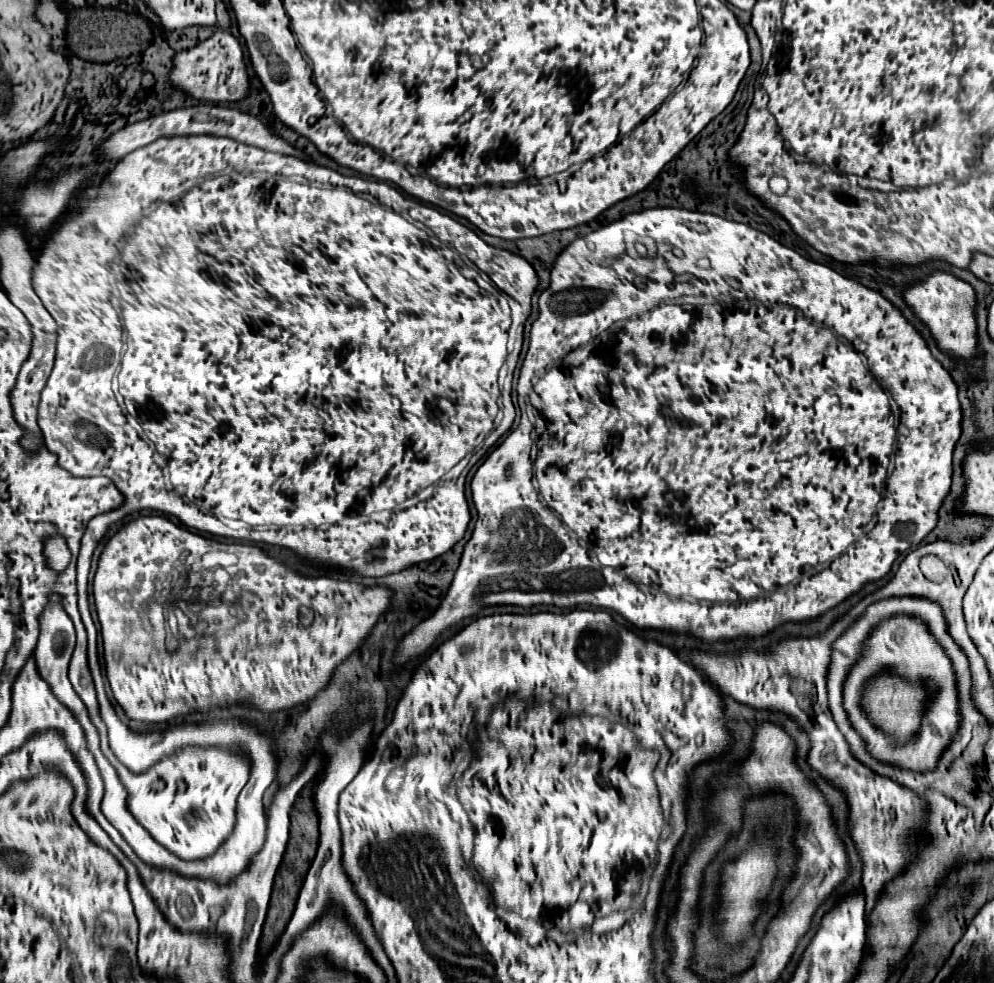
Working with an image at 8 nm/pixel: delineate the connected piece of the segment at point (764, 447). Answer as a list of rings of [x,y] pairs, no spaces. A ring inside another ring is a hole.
[[[673,208],[669,210],[669,216],[671,212],[673,212],[673,218],[657,216],[657,222],[653,222],[653,228],[649,226],[651,222],[647,218],[649,212],[641,212],[643,220],[641,220],[641,214],[631,214],[583,238],[577,238],[557,256],[551,268],[551,284],[539,296],[539,316],[531,324],[529,350],[523,360],[523,370],[519,378],[519,396],[527,396],[531,386],[533,390],[527,397],[518,397],[521,410],[518,427],[485,458],[485,462],[477,468],[471,480],[473,504],[477,508],[475,530],[471,534],[471,540],[463,548],[461,564],[439,608],[427,620],[423,620],[415,630],[411,630],[407,636],[401,638],[395,650],[395,656],[391,660],[397,670],[413,662],[415,658],[431,652],[443,630],[455,626],[463,618],[473,618],[475,614],[479,614],[481,608],[499,606],[499,604],[511,604],[511,606],[521,606],[521,608],[533,608],[537,604],[545,604],[545,606],[557,606],[557,608],[569,608],[569,610],[593,606],[593,608],[613,610],[621,614],[631,626],[639,630],[677,632],[677,634],[687,634],[709,644],[737,640],[743,636],[747,638],[767,636],[769,632],[773,632],[775,628],[787,622],[799,624],[799,622],[815,620],[827,614],[829,610],[833,610],[837,604],[845,602],[847,598],[859,594],[867,584],[885,578],[891,572],[893,562],[903,552],[915,550],[927,538],[927,534],[931,534],[931,530],[937,526],[937,520],[939,520],[937,512],[951,490],[953,450],[961,436],[963,412],[961,412],[961,404],[957,396],[959,388],[953,376],[941,366],[939,360],[933,358],[919,330],[903,316],[903,312],[897,306],[893,306],[879,292],[831,270],[825,264],[819,264],[801,256],[799,252],[779,244],[765,232],[759,232],[747,224],[739,224],[739,222],[705,214],[705,212]],[[641,276],[645,276],[645,292],[653,296],[651,300],[645,300],[641,296]],[[729,296],[749,298],[749,300],[735,298],[729,302],[719,302],[720,300],[728,301]],[[837,334],[841,334],[849,342],[837,340]],[[561,356],[565,356],[561,364],[553,364],[553,368],[545,370],[547,362],[551,360],[557,362],[561,360]],[[865,356],[867,356],[869,366],[865,366]],[[889,394],[901,408],[901,424],[899,424],[899,442],[897,442],[899,450],[895,456],[895,472],[887,478],[889,456],[893,454],[895,432],[897,432],[897,414],[891,408]],[[849,546],[851,546],[851,562],[833,562],[837,556],[845,554]]]

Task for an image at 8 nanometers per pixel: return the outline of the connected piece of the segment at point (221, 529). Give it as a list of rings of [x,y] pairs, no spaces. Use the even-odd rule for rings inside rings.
[[[181,136],[181,138],[159,138],[159,140],[155,140],[153,144],[149,144],[149,146],[145,146],[145,148],[139,148],[139,150],[127,154],[127,156],[117,164],[117,168],[115,168],[115,170],[113,170],[113,172],[111,172],[101,184],[97,184],[97,186],[89,186],[89,188],[85,188],[85,190],[81,192],[81,198],[79,198],[79,206],[77,206],[77,210],[71,212],[71,214],[65,218],[63,226],[61,226],[55,234],[49,236],[49,240],[47,240],[47,244],[45,244],[45,248],[43,248],[41,256],[39,256],[39,260],[37,260],[37,264],[35,264],[35,268],[33,268],[33,286],[35,286],[35,292],[39,294],[41,302],[45,304],[45,308],[49,310],[49,314],[55,318],[55,322],[57,322],[57,326],[59,326],[55,368],[53,368],[53,372],[51,372],[51,376],[49,376],[49,382],[47,382],[45,390],[41,392],[41,404],[39,404],[39,428],[41,428],[41,432],[45,432],[45,444],[47,444],[47,448],[49,448],[53,454],[59,456],[59,466],[65,468],[67,472],[71,472],[73,476],[107,476],[109,480],[113,480],[113,484],[115,484],[115,486],[123,492],[123,496],[125,496],[125,504],[123,504],[121,508],[113,510],[113,512],[97,515],[93,520],[89,520],[89,532],[85,532],[85,536],[83,536],[83,544],[81,544],[81,552],[79,552],[79,566],[77,566],[77,580],[79,580],[79,610],[81,610],[81,618],[83,618],[83,624],[85,624],[85,628],[87,628],[87,638],[89,638],[89,646],[87,646],[89,668],[91,668],[91,674],[93,674],[95,690],[97,690],[97,700],[99,700],[101,718],[103,718],[103,722],[107,724],[109,746],[111,746],[113,754],[119,758],[119,762],[121,762],[123,766],[127,766],[133,774],[147,772],[153,764],[159,764],[159,762],[165,760],[167,756],[173,756],[175,752],[179,752],[179,750],[183,750],[183,748],[187,748],[187,746],[193,746],[193,748],[195,748],[195,746],[203,746],[203,748],[225,748],[227,752],[245,752],[245,756],[251,758],[251,760],[249,760],[251,774],[249,774],[249,782],[247,782],[245,788],[241,790],[239,804],[237,804],[237,826],[235,826],[233,834],[229,836],[227,844],[223,844],[213,856],[209,856],[209,858],[205,858],[205,860],[185,862],[185,860],[179,860],[177,856],[173,856],[169,850],[161,848],[161,844],[153,842],[153,838],[149,836],[149,832],[147,832],[143,826],[139,826],[139,824],[135,822],[135,818],[133,818],[131,812],[127,810],[127,802],[125,802],[125,800],[127,800],[127,792],[125,792],[125,788],[123,788],[123,784],[121,784],[117,772],[113,770],[113,766],[107,762],[107,758],[105,758],[103,752],[99,750],[99,736],[97,736],[97,730],[95,730],[95,726],[89,722],[87,708],[85,708],[85,704],[79,700],[79,696],[75,694],[75,690],[71,688],[71,682],[69,682],[69,678],[67,678],[67,666],[69,666],[69,662],[67,662],[67,660],[61,660],[61,650],[63,650],[61,644],[63,644],[63,642],[59,642],[59,640],[61,640],[59,636],[63,636],[63,634],[61,634],[61,632],[63,632],[63,610],[61,610],[61,604],[59,604],[57,596],[51,598],[49,608],[47,608],[47,610],[43,612],[43,616],[41,616],[41,636],[39,636],[37,650],[35,650],[35,664],[37,664],[37,670],[41,672],[41,676],[45,676],[45,680],[49,680],[49,688],[53,688],[53,694],[57,696],[57,700],[61,700],[61,704],[65,704],[65,706],[73,712],[73,716],[77,716],[77,720],[81,720],[81,726],[85,728],[85,740],[87,740],[87,744],[89,744],[89,752],[93,752],[93,756],[95,756],[95,760],[97,760],[97,768],[99,768],[101,778],[103,778],[103,782],[105,782],[105,796],[103,796],[103,802],[101,802],[101,812],[103,812],[103,816],[105,816],[105,818],[107,818],[107,820],[109,820],[109,822],[121,832],[121,836],[127,840],[127,844],[133,848],[133,852],[135,852],[145,864],[149,864],[149,866],[153,866],[153,868],[157,868],[157,870],[173,870],[173,872],[177,872],[177,874],[181,874],[181,876],[201,878],[201,880],[213,880],[213,882],[217,882],[217,884],[221,884],[221,886],[229,886],[231,882],[235,882],[235,880],[237,880],[237,878],[249,868],[249,864],[253,862],[253,856],[255,856],[255,854],[263,848],[263,844],[265,844],[267,818],[265,818],[265,812],[263,812],[263,794],[265,794],[265,790],[271,786],[271,782],[273,782],[273,778],[275,778],[275,766],[277,766],[277,760],[275,760],[275,756],[273,756],[271,744],[269,744],[269,740],[267,740],[261,732],[257,732],[257,730],[251,728],[249,724],[243,724],[243,722],[237,722],[237,720],[217,720],[217,722],[205,722],[205,724],[171,726],[171,728],[167,730],[165,736],[155,736],[155,734],[139,734],[139,736],[137,736],[137,734],[133,734],[133,732],[131,732],[131,730],[129,730],[129,728],[117,718],[117,714],[115,714],[115,710],[113,710],[113,706],[111,706],[111,702],[107,700],[107,694],[105,694],[105,680],[103,680],[103,674],[101,674],[101,668],[99,668],[99,658],[97,658],[97,630],[95,630],[95,624],[93,624],[91,612],[89,612],[89,600],[87,600],[87,592],[85,592],[85,584],[87,584],[87,580],[89,580],[91,556],[93,556],[93,552],[95,552],[99,540],[103,539],[103,536],[107,534],[112,524],[123,522],[125,516],[131,514],[133,510],[159,510],[159,512],[169,512],[169,514],[177,516],[183,524],[187,524],[189,528],[195,528],[195,530],[199,530],[199,532],[209,532],[209,534],[215,534],[215,536],[225,536],[225,538],[235,538],[235,540],[253,540],[253,542],[265,542],[265,544],[279,544],[279,546],[291,548],[291,550],[295,548],[295,552],[297,552],[299,556],[309,558],[311,562],[317,562],[317,564],[333,564],[333,566],[345,568],[345,570],[349,570],[351,574],[357,574],[357,576],[363,576],[363,578],[381,578],[381,576],[385,576],[385,574],[399,572],[399,570],[405,570],[405,568],[409,568],[409,566],[413,566],[413,564],[417,564],[417,562],[433,560],[433,558],[445,554],[449,548],[453,548],[453,546],[463,538],[463,534],[465,534],[465,530],[467,530],[467,524],[469,524],[469,520],[471,520],[471,516],[469,516],[469,506],[467,506],[467,500],[465,500],[465,476],[467,476],[469,468],[475,464],[475,458],[477,458],[477,456],[479,456],[480,460],[489,451],[488,449],[493,447],[498,439],[505,435],[513,426],[515,419],[515,407],[511,398],[513,373],[522,350],[524,323],[531,312],[531,296],[533,296],[535,288],[539,286],[539,280],[537,280],[535,270],[531,268],[531,264],[529,264],[525,258],[515,256],[515,254],[511,254],[511,252],[507,252],[507,250],[499,250],[499,248],[493,248],[493,246],[485,244],[485,242],[483,242],[483,240],[481,240],[471,228],[467,228],[467,226],[455,222],[449,214],[443,214],[443,212],[435,210],[433,206],[427,206],[427,204],[423,204],[423,202],[419,202],[419,200],[415,200],[415,198],[403,196],[395,186],[391,186],[391,184],[387,184],[387,182],[365,180],[365,178],[359,178],[359,176],[341,176],[341,174],[337,174],[335,170],[319,168],[319,166],[307,164],[307,162],[303,162],[303,160],[297,160],[295,156],[285,156],[285,154],[277,154],[277,152],[267,152],[267,150],[261,150],[261,148],[255,148],[255,146],[239,144],[239,142],[231,140],[231,138],[217,138],[217,136]],[[316,182],[323,184],[323,186],[325,186],[325,184],[341,184],[341,188],[331,188],[331,186],[325,186],[325,188],[323,188],[323,186],[316,186]],[[363,192],[375,196],[377,202],[379,202],[379,200],[381,200],[381,202],[379,202],[379,204],[373,204],[373,202],[361,198],[359,194],[363,194]],[[397,212],[405,212],[405,214],[411,216],[413,220],[423,222],[429,230],[433,230],[435,236],[433,236],[433,238],[427,236],[427,232],[423,232],[423,230],[419,230],[415,224],[411,224],[411,222],[405,218],[405,214],[397,214]],[[203,252],[207,252],[207,254],[213,256],[215,260],[203,260]],[[112,274],[121,275],[115,276],[115,278],[117,278],[115,286],[117,286],[117,290],[119,290],[119,300],[121,300],[121,318],[123,318],[123,326],[125,326],[127,352],[125,352],[125,342],[123,342],[123,326],[121,326],[121,320],[119,320],[119,310],[117,310],[117,308],[113,306],[113,302],[111,302],[113,294],[111,294],[111,282],[109,279],[111,279]]]

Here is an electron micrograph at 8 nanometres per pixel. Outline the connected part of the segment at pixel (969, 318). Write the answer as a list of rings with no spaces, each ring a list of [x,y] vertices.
[[[935,272],[925,282],[915,284],[905,290],[905,300],[913,308],[913,312],[929,326],[935,336],[939,348],[949,352],[951,356],[971,360],[977,356],[977,324],[975,324],[975,292],[967,282],[947,274]]]

